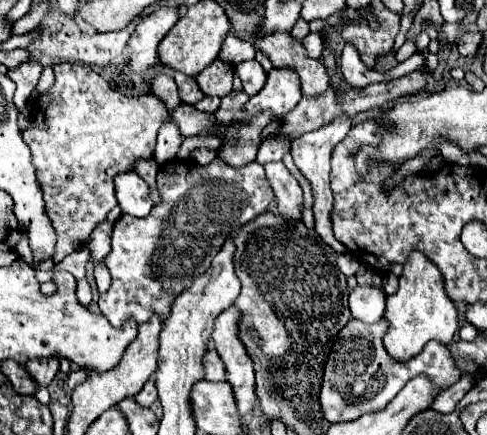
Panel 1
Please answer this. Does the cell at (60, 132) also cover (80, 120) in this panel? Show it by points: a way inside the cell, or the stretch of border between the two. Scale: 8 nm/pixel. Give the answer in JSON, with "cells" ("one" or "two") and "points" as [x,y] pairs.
{"cells":"one","points":[[62,128]]}

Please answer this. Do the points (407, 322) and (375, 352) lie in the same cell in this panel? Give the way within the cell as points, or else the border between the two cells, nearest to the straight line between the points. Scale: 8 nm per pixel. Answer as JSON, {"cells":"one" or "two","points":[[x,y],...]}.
{"cells":"two","points":[[383,318],[386,319],[387,324],[386,333],[383,337],[386,352],[396,362],[404,364],[407,361]]}

